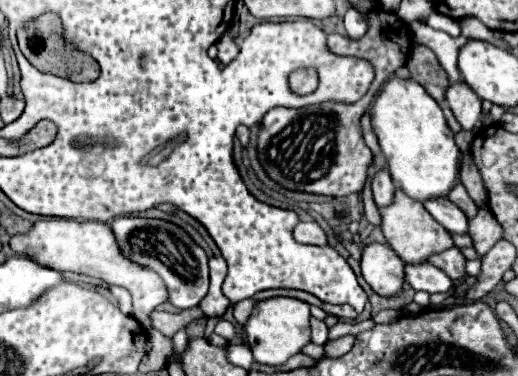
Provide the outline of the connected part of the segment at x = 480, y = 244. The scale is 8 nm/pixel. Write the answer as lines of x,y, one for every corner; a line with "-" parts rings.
480,208
468,222
468,236
472,238
476,254
482,258
502,238
502,228
496,224
496,218
488,208

